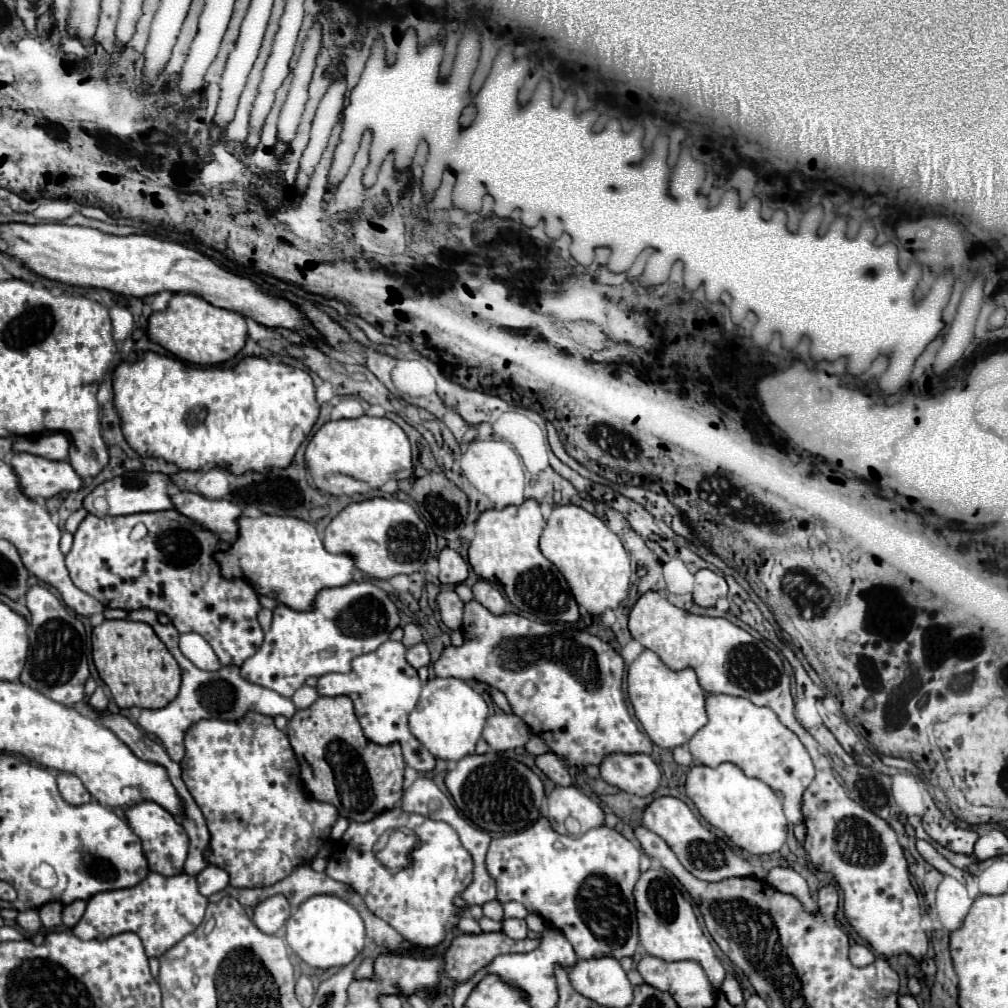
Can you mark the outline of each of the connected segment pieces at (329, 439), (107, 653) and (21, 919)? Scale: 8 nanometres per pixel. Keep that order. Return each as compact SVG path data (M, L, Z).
M359 416L355 420L335 420L335 422L327 422L325 426L321 426L315 432L315 436L311 438L311 442L307 444L305 462L307 462L309 470L311 470L311 476L313 476L315 486L321 492L333 494L333 496L351 494L351 480L361 480L369 488L381 488L391 478L401 480L401 478L409 478L413 474L409 440L407 440L405 432L395 422L391 422L389 418Z
M105 620L93 628L93 662L119 708L165 708L179 692L181 672L153 628L133 620Z
M23 910L17 916L17 924L25 930L25 934L37 934L41 930L41 918L37 910Z

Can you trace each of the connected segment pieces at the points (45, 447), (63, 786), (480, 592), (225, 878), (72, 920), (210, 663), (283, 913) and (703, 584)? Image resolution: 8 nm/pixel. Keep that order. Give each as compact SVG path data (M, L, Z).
M61 432L49 436L19 436L13 442L13 452L29 452L49 460L65 460L69 450L69 440Z
M59 774L57 784L59 784L59 790L61 790L61 796L69 804L85 804L85 802L91 800L91 794L87 792L87 788L73 774Z
M477 580L477 582L473 584L473 594L475 594L475 600L481 602L491 614L501 616L501 614L505 614L507 608L509 608L509 602L505 600L503 592L501 592L495 584L491 584L491 582Z
M217 866L205 868L197 876L197 886L199 886L199 892L203 896L211 896L211 894L223 890L227 884L229 884L229 874Z
M75 900L75 902L67 904L67 906L63 908L63 926L73 928L73 926L79 922L79 918L83 916L85 906L87 906L87 904L85 904L83 900Z
M193 632L191 634L183 634L179 638L179 648L201 670L217 672L221 668L219 660L215 658L213 648L199 634L193 634Z
M277 894L255 906L253 924L265 934L275 934L287 922L289 912L291 912L291 906L287 898L283 894Z
M699 570L695 574L695 588L693 588L693 600L699 606L715 606L717 598L727 596L727 582L721 574L713 570Z

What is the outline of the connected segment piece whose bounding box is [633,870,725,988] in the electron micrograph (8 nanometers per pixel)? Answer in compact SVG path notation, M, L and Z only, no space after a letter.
M647 870L641 874L641 878L635 884L633 890L635 902L637 902L637 922L639 922L639 942L645 948L649 956L661 958L661 960L695 960L703 966L707 972L711 984L715 988L721 986L725 978L725 970L721 962L717 960L709 940L703 936L703 930L699 928L699 922L693 914L691 904L683 898L679 888L671 884L667 874L663 870Z

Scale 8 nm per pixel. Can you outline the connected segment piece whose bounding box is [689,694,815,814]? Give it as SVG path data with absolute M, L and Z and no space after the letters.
M729 694L705 696L709 722L689 740L689 752L693 754L695 762L705 766L733 762L741 766L745 774L761 778L767 786L779 790L783 794L783 806L787 814L799 812L801 794L815 776L813 762L801 740L791 730L787 730L769 708L755 706L747 698Z

